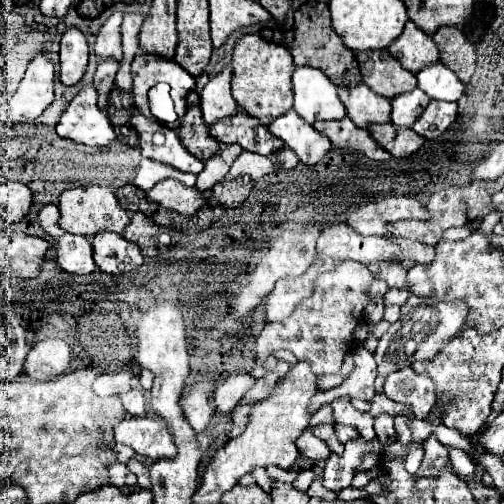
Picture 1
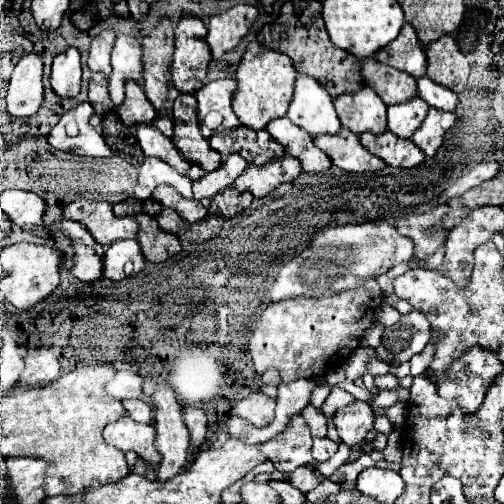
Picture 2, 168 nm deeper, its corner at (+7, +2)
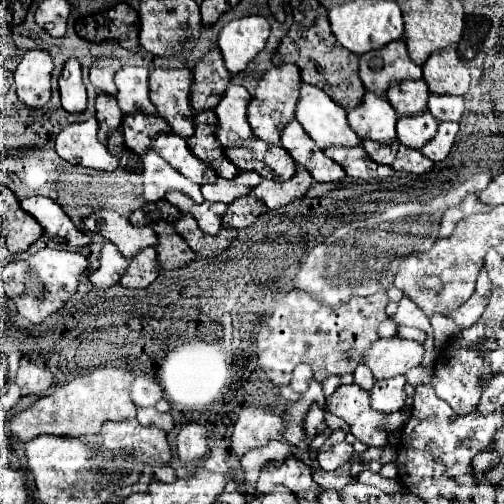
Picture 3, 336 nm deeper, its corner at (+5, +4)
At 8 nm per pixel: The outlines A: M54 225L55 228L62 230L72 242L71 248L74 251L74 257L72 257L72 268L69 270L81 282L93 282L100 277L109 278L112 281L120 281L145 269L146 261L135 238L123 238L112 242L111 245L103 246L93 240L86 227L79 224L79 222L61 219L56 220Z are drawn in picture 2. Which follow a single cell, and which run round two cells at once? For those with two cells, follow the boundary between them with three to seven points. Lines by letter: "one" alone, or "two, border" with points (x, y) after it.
A: two, border (104, 246), (102, 261), (102, 276)

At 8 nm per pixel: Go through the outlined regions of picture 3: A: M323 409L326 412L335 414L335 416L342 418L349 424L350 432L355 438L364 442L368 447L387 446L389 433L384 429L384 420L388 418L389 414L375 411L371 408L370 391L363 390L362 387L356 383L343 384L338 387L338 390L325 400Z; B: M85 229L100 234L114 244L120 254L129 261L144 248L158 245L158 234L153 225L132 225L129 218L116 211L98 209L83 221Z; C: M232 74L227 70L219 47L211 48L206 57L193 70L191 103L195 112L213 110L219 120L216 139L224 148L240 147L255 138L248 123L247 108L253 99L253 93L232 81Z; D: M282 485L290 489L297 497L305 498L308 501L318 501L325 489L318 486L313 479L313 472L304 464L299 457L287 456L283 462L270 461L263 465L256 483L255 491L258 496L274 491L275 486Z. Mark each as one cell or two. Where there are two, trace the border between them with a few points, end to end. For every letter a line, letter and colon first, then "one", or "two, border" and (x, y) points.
A: one
B: one
C: two, border (231, 82), (221, 96), (213, 110)
D: one

